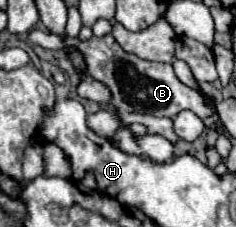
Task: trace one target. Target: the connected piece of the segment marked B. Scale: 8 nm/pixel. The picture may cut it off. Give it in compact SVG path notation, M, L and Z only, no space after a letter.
M104 35L104 37L92 37L88 41L82 39L74 39L72 43L84 57L86 69L88 73L106 83L112 91L112 99L114 105L120 107L126 113L150 113L156 117L174 117L178 115L178 111L182 109L190 109L192 113L196 113L200 119L212 117L216 113L216 109L208 103L216 103L216 99L212 95L206 95L198 89L192 89L188 85L184 85L170 63L156 63L156 61L146 61L146 59L138 59L136 55L130 55L126 51L122 51L122 47L116 43L116 39L112 35Z

